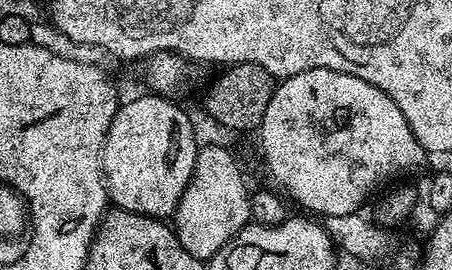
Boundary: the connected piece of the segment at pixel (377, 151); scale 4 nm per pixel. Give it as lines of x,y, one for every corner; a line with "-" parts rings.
311,69
283,78
273,88
270,107
266,107
266,115
262,115
259,133
264,161
273,179
281,185
279,188
289,198
292,196
302,208
309,209
304,211
321,218
357,212
361,208
360,204
383,181
399,173
408,173
426,160
423,147
418,139
414,139
410,123
406,123
406,115
398,111
398,103
394,103
386,91
378,91
374,83
346,75
342,71

